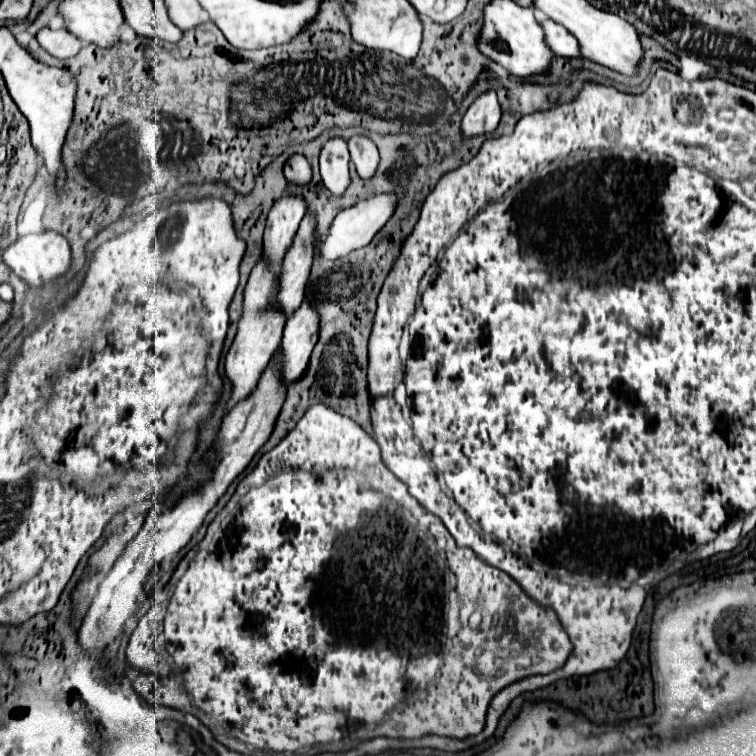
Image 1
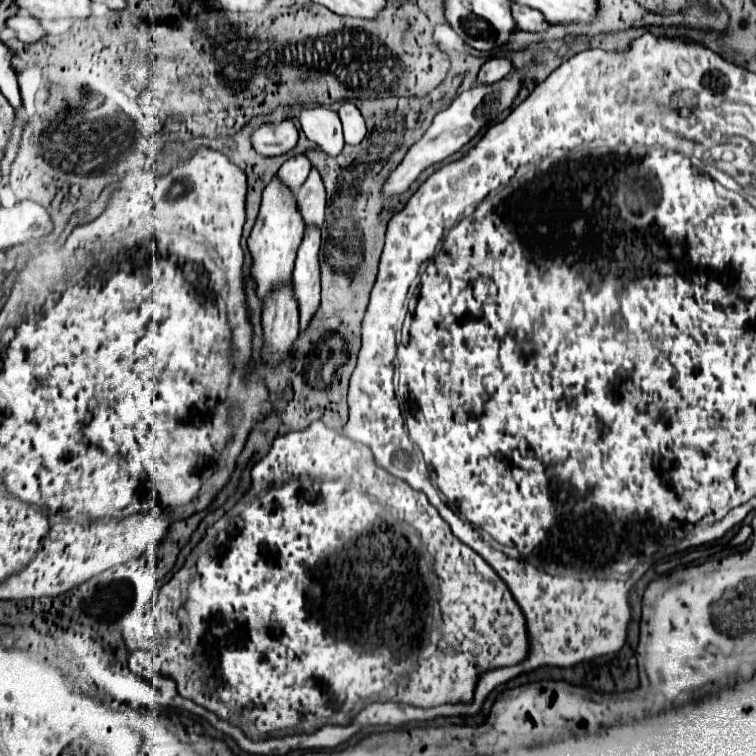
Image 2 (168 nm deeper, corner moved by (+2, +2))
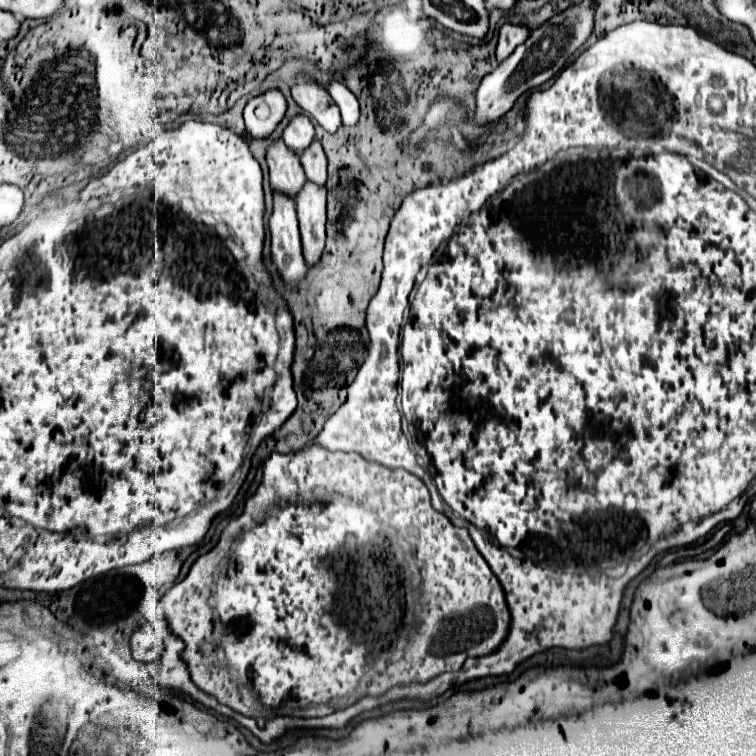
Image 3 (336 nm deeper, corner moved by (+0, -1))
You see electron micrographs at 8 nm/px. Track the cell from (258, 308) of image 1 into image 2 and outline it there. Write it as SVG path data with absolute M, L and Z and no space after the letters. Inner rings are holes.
M278 175L264 187L262 191L262 205L256 219L256 225L252 229L252 235L248 239L248 249L252 255L252 277L258 283L258 295L264 301L266 293L278 285L282 285L286 279L290 279L294 271L294 259L296 251L302 243L302 215L298 215L298 203L296 195L290 193L290 189L282 183Z

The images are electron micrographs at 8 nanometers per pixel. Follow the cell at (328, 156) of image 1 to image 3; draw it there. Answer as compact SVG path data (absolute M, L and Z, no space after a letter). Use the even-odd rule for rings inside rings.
M302 74L298 76L296 86L292 86L292 98L298 104L300 112L304 112L314 122L318 122L328 134L336 134L340 130L342 126L340 110L324 86L310 82Z

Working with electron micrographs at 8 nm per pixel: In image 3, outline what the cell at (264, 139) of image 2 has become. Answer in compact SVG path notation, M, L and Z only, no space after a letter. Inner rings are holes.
M278 90L252 98L244 108L246 132L242 134L242 140L246 144L252 140L270 140L272 134L280 128L284 116L286 100Z

